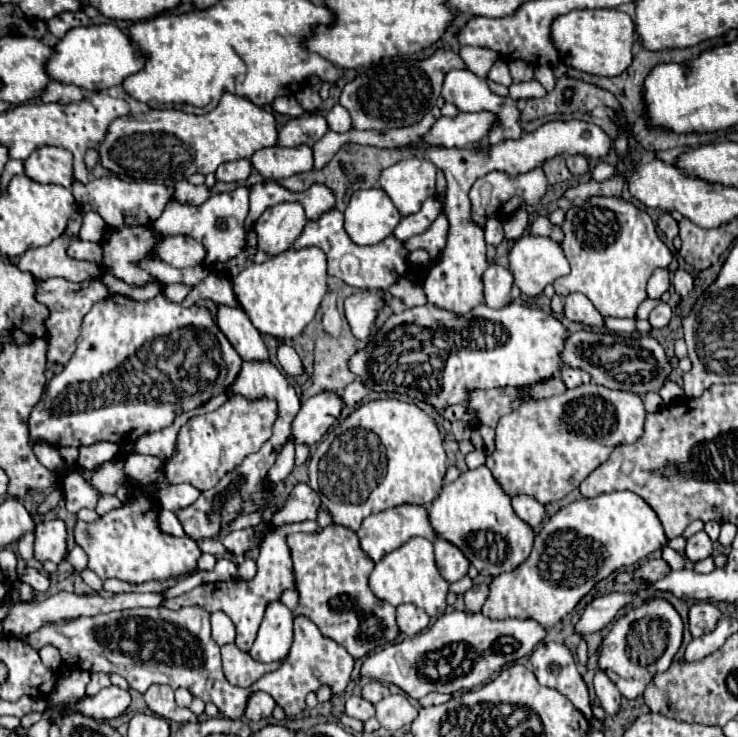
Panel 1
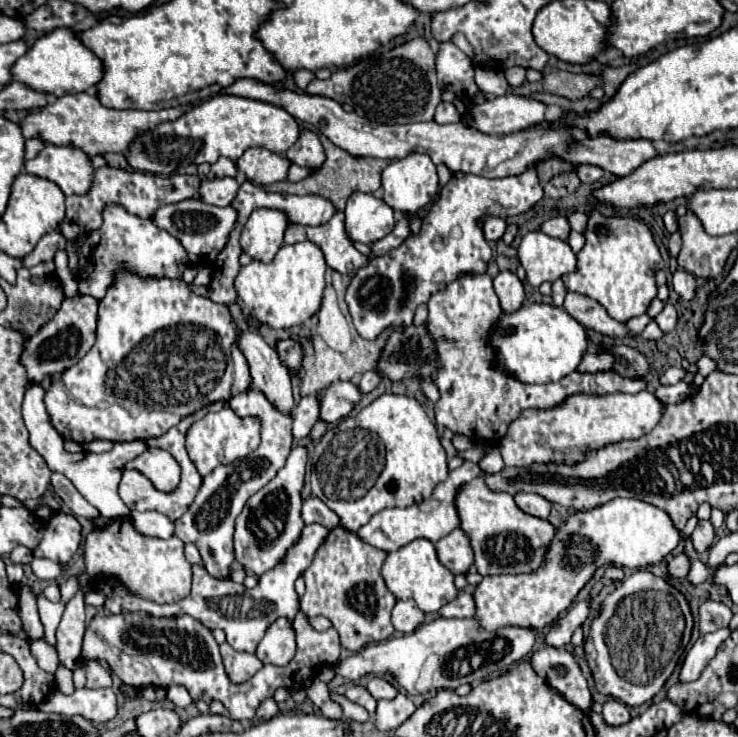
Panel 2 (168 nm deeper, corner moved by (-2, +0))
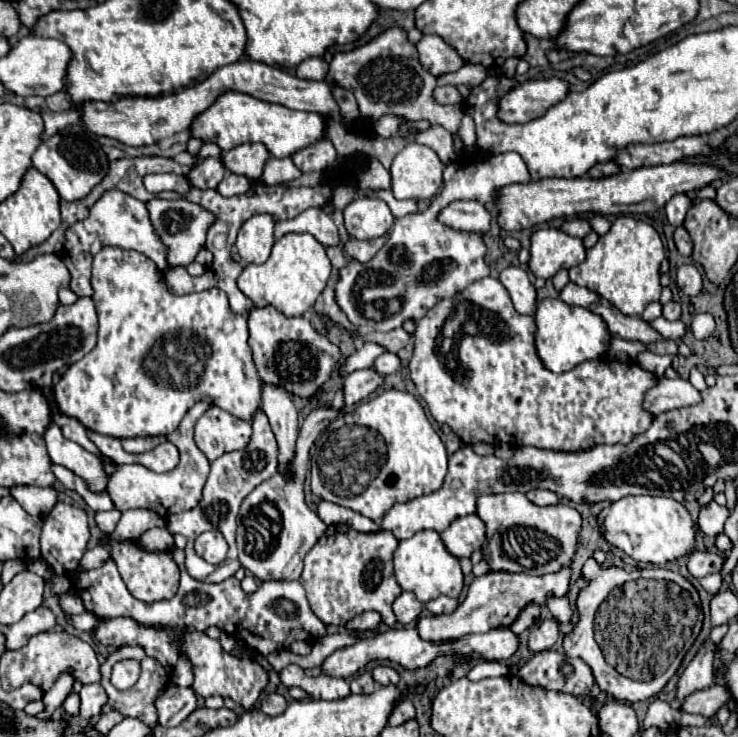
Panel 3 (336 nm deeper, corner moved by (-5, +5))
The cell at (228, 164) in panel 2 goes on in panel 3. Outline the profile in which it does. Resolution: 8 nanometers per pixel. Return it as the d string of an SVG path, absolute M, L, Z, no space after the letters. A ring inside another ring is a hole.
M204 159L202 163L198 163L188 175L188 183L190 187L196 187L196 189L216 189L216 185L222 181L226 169L222 165L220 159Z

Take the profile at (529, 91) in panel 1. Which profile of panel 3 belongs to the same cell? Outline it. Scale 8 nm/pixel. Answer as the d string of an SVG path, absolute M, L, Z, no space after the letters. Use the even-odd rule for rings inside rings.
M464 63L462 69L438 77L438 85L466 85L466 87L474 87L474 85L480 85L486 77L488 77L486 67Z

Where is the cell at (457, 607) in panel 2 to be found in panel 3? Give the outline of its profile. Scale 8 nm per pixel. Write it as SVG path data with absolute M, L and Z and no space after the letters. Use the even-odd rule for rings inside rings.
M442 595L442 597L434 599L434 601L428 601L424 607L426 607L432 615L442 615L442 613L452 613L452 611L458 607L458 601Z

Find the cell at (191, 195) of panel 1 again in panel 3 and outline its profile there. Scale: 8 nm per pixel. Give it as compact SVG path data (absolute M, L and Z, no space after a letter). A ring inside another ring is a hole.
M226 173L226 177L222 179L222 183L216 187L220 195L224 197L232 197L232 195L242 195L246 193L246 189L250 189L252 181L248 177L242 177L242 175L234 175L234 173Z

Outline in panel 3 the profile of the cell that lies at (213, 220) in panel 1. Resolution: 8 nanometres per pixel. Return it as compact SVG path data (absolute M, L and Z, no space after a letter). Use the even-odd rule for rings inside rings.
M152 199L146 203L146 207L150 213L150 221L154 225L154 233L158 233L158 237L162 237L162 243L166 245L166 261L170 261L170 267L178 267L178 265L186 267L188 263L192 263L198 251L206 243L206 231L212 225L214 215L186 199L178 199L178 201Z

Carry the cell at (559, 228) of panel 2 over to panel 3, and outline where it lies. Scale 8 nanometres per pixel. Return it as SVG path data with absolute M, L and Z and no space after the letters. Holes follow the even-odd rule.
M568 219L562 225L562 231L572 235L572 237L580 237L582 239L582 237L586 237L592 231L592 227L590 227L590 223L586 219Z

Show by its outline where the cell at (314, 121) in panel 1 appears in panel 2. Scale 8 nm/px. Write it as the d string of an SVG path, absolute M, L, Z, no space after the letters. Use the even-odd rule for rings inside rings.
M303 130L299 134L299 140L287 150L285 156L293 164L311 166L315 170L319 170L319 166L325 162L325 154L323 154L321 140L319 140L319 136L313 130Z

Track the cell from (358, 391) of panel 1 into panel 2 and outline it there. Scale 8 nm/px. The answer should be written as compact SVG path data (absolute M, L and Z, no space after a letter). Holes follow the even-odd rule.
M375 370L365 372L365 374L363 374L363 378L361 378L361 382L357 384L357 388L359 388L359 392L361 392L361 394L369 394L369 392L379 384L379 380L381 380L379 372L375 372Z

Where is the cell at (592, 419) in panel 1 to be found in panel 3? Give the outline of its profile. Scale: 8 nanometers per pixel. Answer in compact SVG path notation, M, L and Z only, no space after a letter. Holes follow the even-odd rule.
M662 377L658 379L656 387L652 387L646 393L644 409L650 411L652 415L660 415L664 411L686 407L686 405L696 405L700 401L702 401L700 391L694 389L688 379Z

